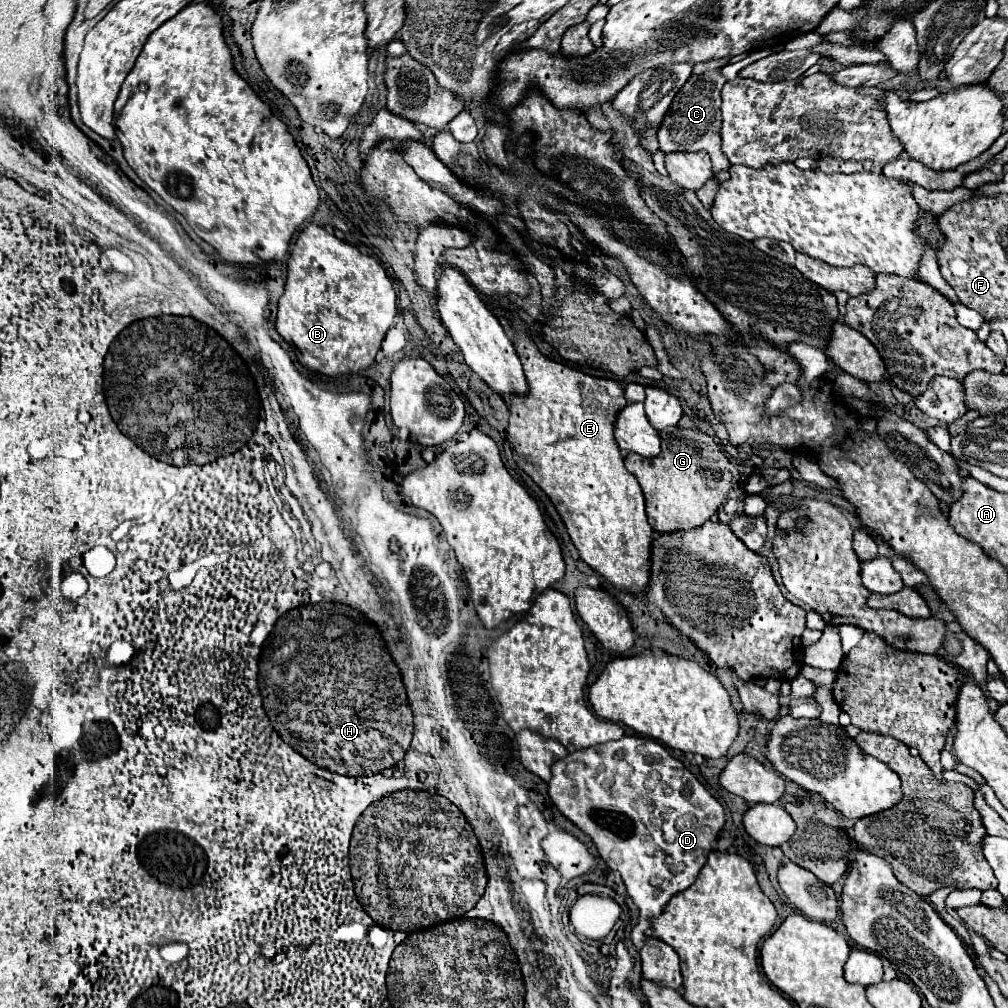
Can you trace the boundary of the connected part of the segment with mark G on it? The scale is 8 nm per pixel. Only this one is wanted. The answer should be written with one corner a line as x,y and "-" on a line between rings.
706,435
706,443
698,439
662,439
662,451
654,459
628,453
624,459
626,469
638,479
644,497
648,523
658,533
674,533
676,529
702,527
726,501
728,491
738,483
740,473
736,463
720,449
720,445

